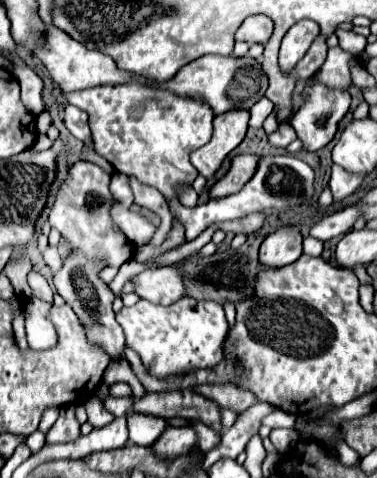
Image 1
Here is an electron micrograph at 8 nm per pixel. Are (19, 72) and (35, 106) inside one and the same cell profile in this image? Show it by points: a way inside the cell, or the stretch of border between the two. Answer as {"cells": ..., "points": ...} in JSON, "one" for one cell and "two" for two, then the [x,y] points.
{"cells":"one","points":[[35,91]]}

